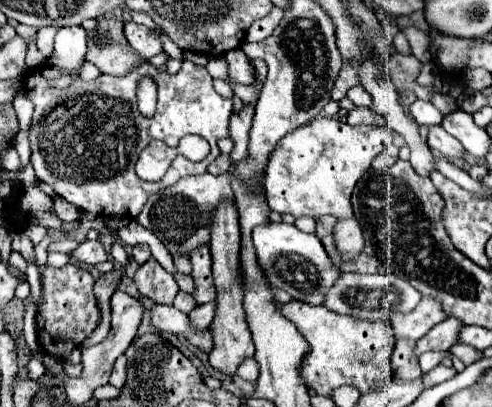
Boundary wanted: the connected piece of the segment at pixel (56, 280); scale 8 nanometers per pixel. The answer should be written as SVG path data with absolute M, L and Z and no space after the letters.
M71 263L62 268L53 268L47 265L42 270L44 302L38 308L38 316L36 316L38 338L40 338L42 348L64 362L68 376L80 376L82 366L68 364L66 356L70 354L72 348L82 344L100 322L100 310L98 310L98 302L94 296L95 279L89 271L80 267L74 268L74 266Z

